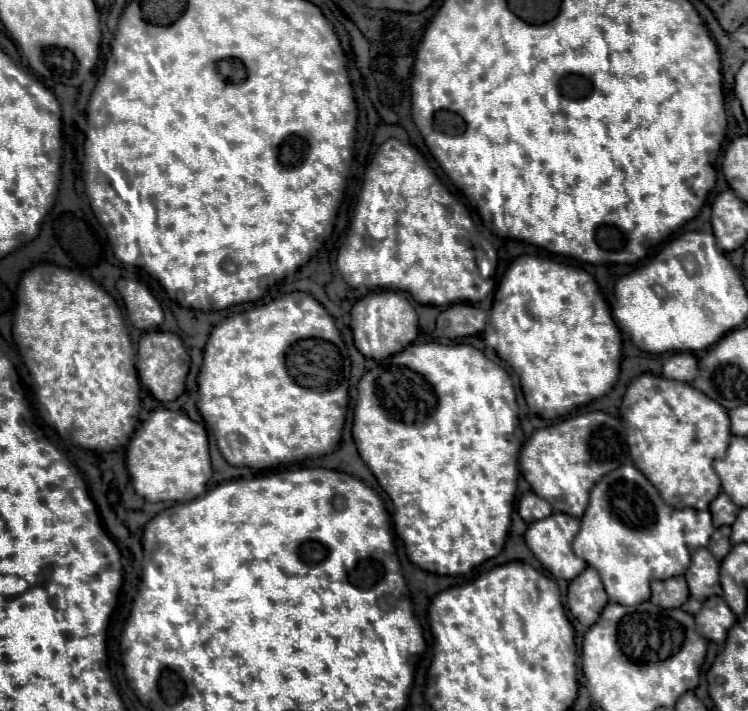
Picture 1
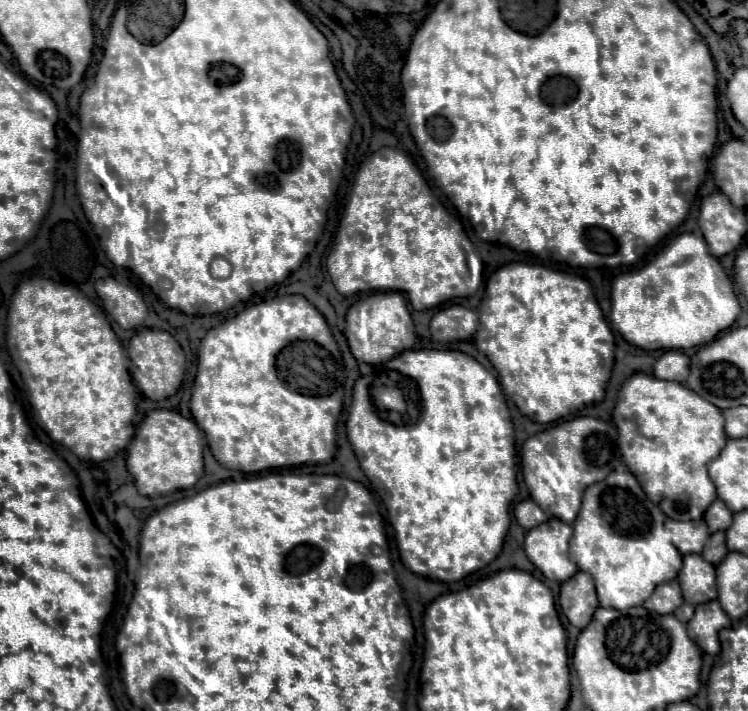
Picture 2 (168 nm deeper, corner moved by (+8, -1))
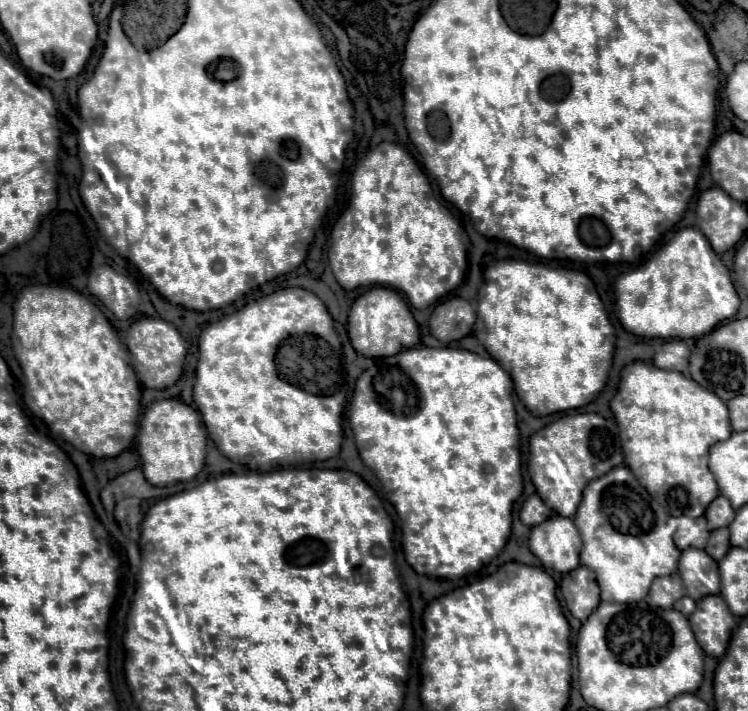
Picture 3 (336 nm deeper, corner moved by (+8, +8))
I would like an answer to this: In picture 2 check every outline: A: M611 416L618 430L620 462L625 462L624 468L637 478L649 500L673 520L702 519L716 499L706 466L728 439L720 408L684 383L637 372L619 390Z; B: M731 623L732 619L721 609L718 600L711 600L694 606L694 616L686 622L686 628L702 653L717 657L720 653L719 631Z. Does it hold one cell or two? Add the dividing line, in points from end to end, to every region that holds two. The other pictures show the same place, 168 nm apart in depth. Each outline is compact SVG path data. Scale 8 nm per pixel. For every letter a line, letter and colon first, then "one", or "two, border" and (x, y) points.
A: one
B: one

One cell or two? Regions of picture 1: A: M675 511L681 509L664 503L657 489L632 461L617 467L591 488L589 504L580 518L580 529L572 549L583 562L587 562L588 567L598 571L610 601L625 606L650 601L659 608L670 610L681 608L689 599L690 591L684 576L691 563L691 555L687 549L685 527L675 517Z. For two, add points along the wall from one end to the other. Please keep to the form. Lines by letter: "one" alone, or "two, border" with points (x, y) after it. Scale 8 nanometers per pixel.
A: two, border (683, 576), (671, 576), (664, 580), (654, 581), (650, 585), (650, 600)

